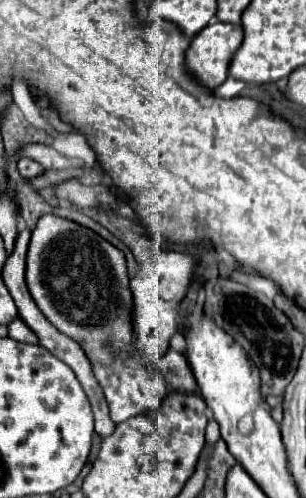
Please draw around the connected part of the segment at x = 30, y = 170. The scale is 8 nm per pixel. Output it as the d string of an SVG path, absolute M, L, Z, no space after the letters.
M20 158L18 162L18 170L24 178L36 178L44 172L44 168L36 162L36 160L30 160L30 158Z

